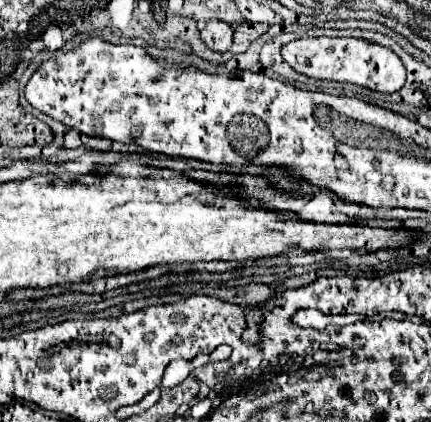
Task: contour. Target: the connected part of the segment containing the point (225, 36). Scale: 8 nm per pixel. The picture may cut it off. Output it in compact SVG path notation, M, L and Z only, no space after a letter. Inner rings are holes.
M212 19L206 23L206 27L200 31L204 43L210 47L210 49L216 49L216 51L228 51L230 45L232 45L232 35L234 35L234 29L232 25L224 23L224 21L218 21L218 19Z

